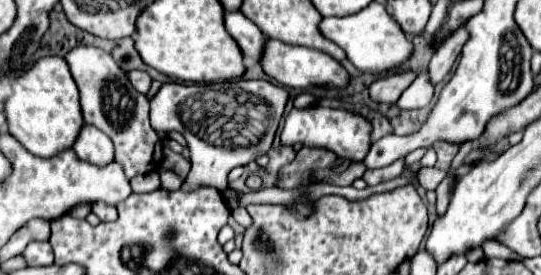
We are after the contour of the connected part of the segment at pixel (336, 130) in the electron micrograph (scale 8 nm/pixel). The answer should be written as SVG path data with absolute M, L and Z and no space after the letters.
M307 107L307 109L291 109L285 119L285 127L281 133L281 141L285 145L303 143L307 147L325 147L333 151L337 157L349 161L363 161L367 149L371 147L371 121L359 113L347 109L331 109L331 107Z

